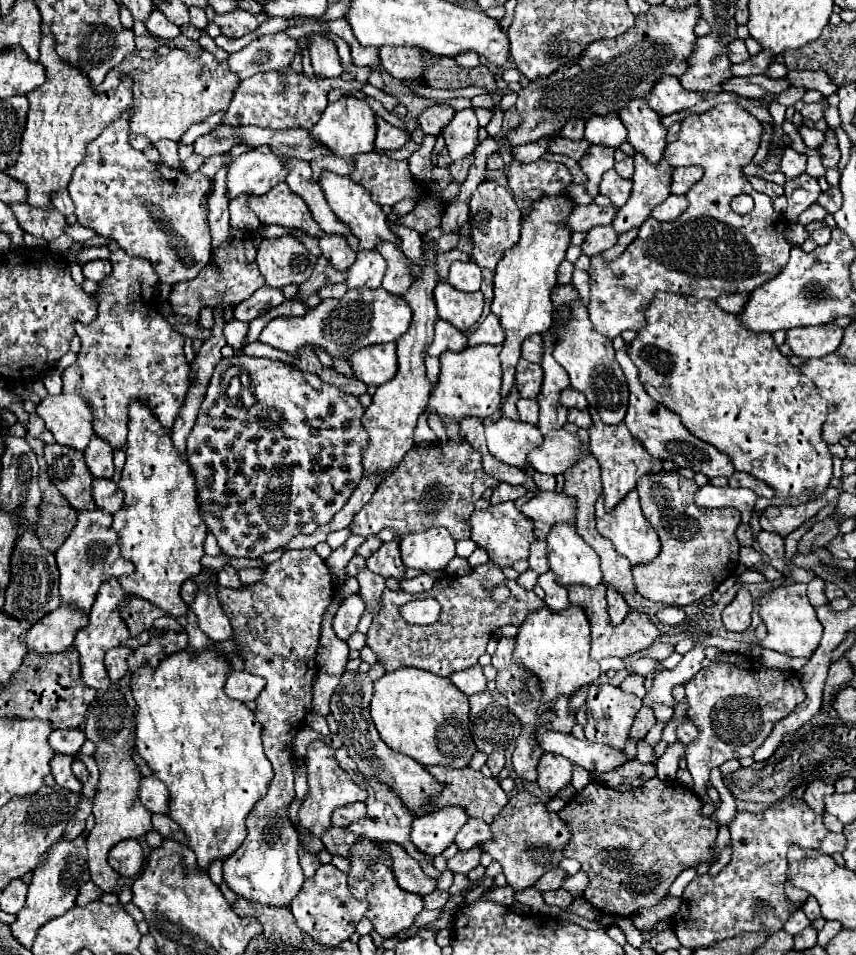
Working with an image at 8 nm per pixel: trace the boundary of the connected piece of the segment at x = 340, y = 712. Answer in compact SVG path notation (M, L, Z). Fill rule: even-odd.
M346 670L330 698L332 716L338 722L338 736L342 738L350 758L358 764L360 772L364 772L370 778L376 778L378 782L394 790L396 796L406 804L410 812L420 810L420 806L428 802L428 796L434 796L440 792L440 784L424 770L422 764L416 764L412 758L408 758L402 752L394 752L382 742L370 718L370 698L372 698L372 680L368 678L368 674L358 670Z

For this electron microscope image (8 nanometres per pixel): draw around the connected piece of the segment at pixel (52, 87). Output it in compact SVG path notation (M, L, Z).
M52 34L42 36L40 42L40 64L46 68L46 82L28 94L30 110L28 124L20 144L20 156L12 168L6 170L8 176L24 182L28 186L28 204L36 208L52 208L50 194L68 186L72 170L84 160L84 150L112 118L118 118L124 110L132 106L132 78L120 76L120 84L108 92L96 92L78 68L70 66L56 54L56 42Z

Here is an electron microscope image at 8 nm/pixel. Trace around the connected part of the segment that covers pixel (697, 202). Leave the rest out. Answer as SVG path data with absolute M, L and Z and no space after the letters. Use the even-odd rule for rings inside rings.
M738 102L718 104L716 108L708 110L700 116L688 116L682 122L680 136L676 142L668 144L664 156L672 166L702 166L704 178L696 182L690 192L686 194L690 206L688 210L674 222L661 224L656 219L649 217L634 240L614 262L604 262L600 254L592 256L592 264L588 268L590 274L590 320L594 330L606 338L616 338L624 330L640 330L646 322L644 310L652 302L656 292L676 292L684 296L702 298L718 298L722 294L736 294L736 292L752 292L764 282L772 280L788 262L788 254L792 244L784 238L788 228L788 220L782 214L776 214L772 208L772 198L756 192L752 184L742 176L742 166L750 164L762 136L762 124L746 112ZM738 194L750 194L756 202L754 210L746 216L732 212L730 200Z

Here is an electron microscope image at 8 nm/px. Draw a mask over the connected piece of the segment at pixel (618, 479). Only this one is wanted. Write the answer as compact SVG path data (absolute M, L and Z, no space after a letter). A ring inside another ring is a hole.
M592 412L594 424L590 428L590 452L600 462L602 468L602 486L604 486L604 498L606 498L606 510L612 510L638 482L644 474L656 474L662 470L662 462L654 456L650 456L640 442L630 434L624 422L620 426L608 426L604 424L596 412Z

